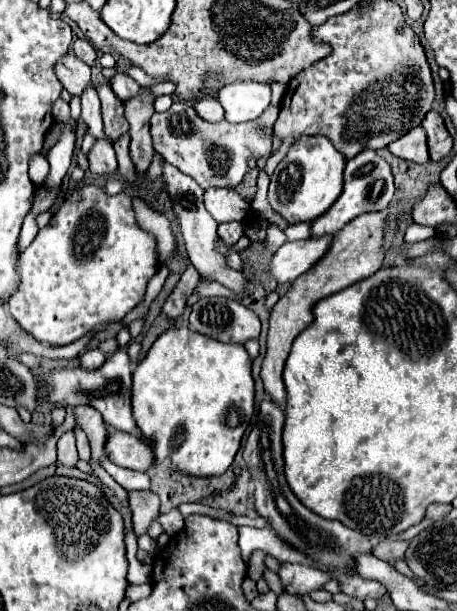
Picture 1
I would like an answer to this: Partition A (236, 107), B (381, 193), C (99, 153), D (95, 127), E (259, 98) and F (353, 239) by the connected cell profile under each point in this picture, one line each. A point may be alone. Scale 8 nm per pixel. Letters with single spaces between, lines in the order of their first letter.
A E
B
C
D
F

